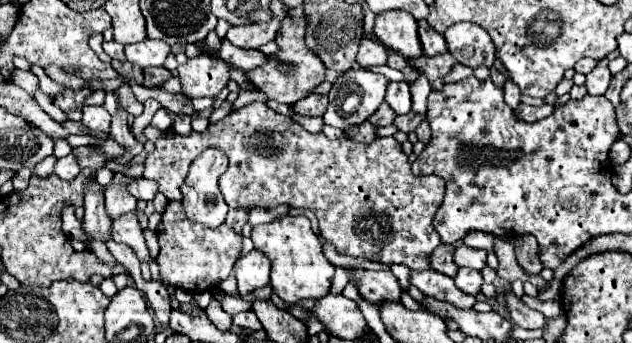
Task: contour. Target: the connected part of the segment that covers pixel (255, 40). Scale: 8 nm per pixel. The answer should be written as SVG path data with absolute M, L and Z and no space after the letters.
M274 17L264 23L250 23L250 25L240 25L240 27L230 27L226 39L242 49L258 49L260 45L272 41L276 37L280 19Z

